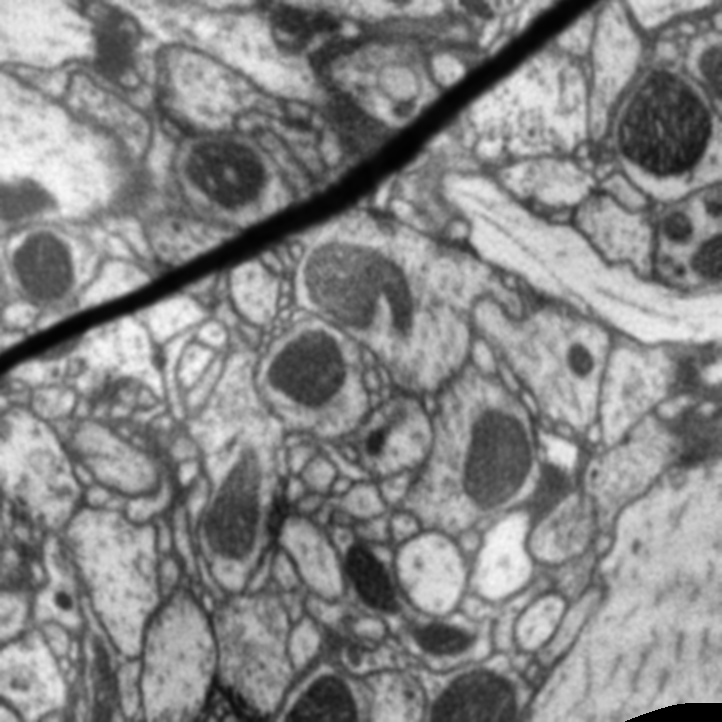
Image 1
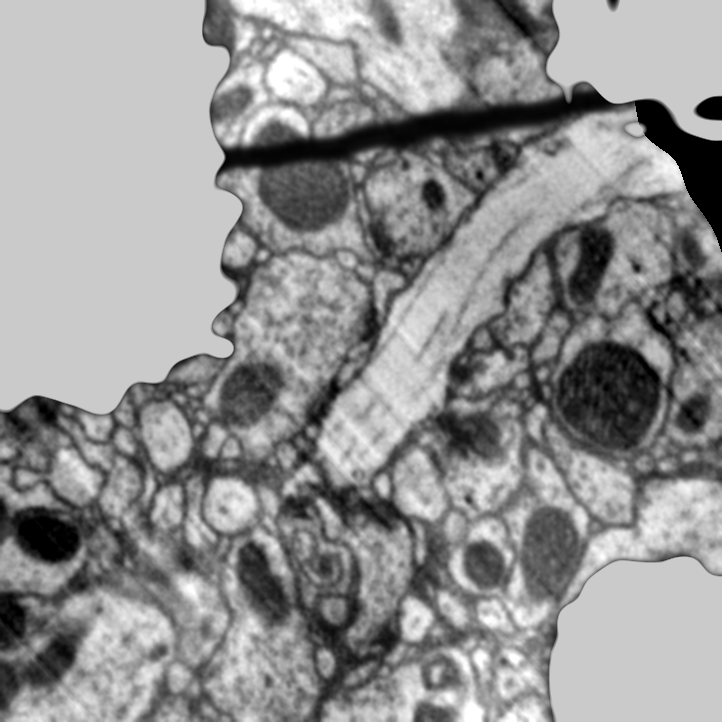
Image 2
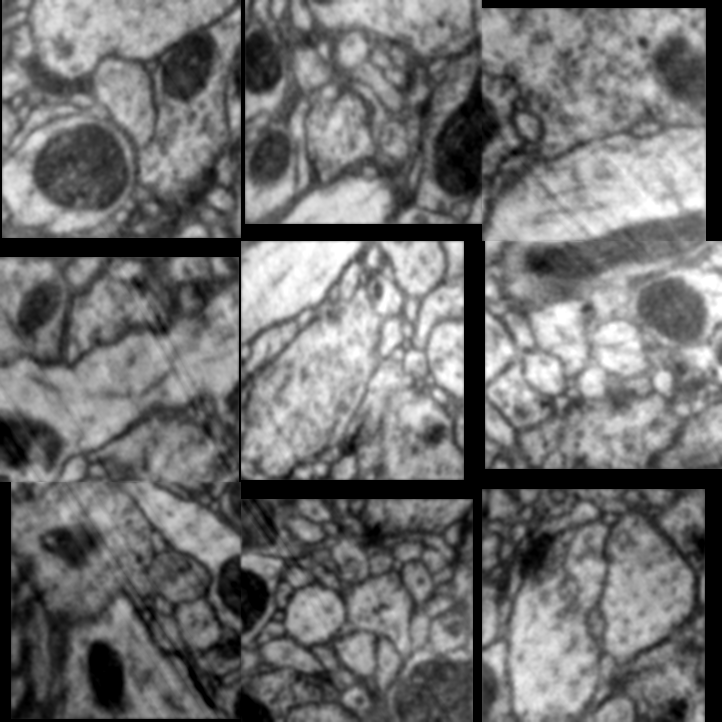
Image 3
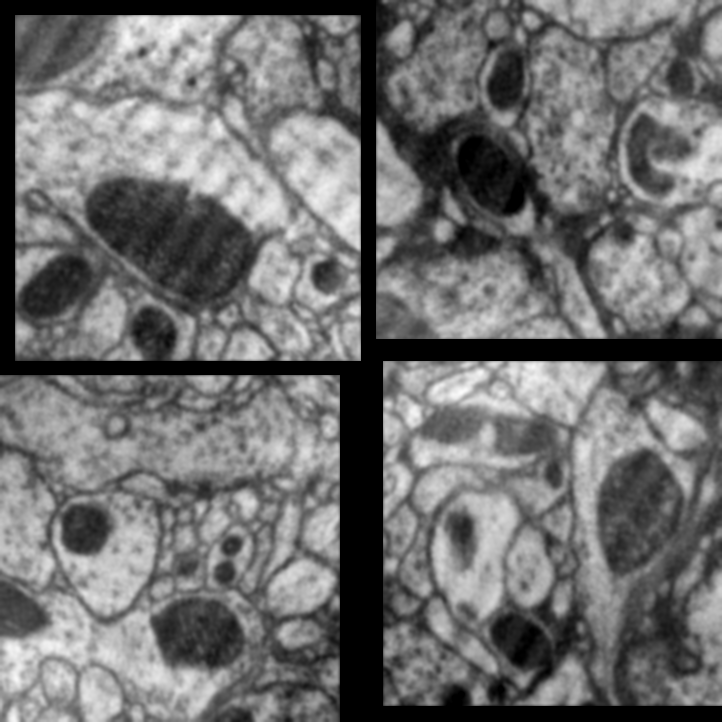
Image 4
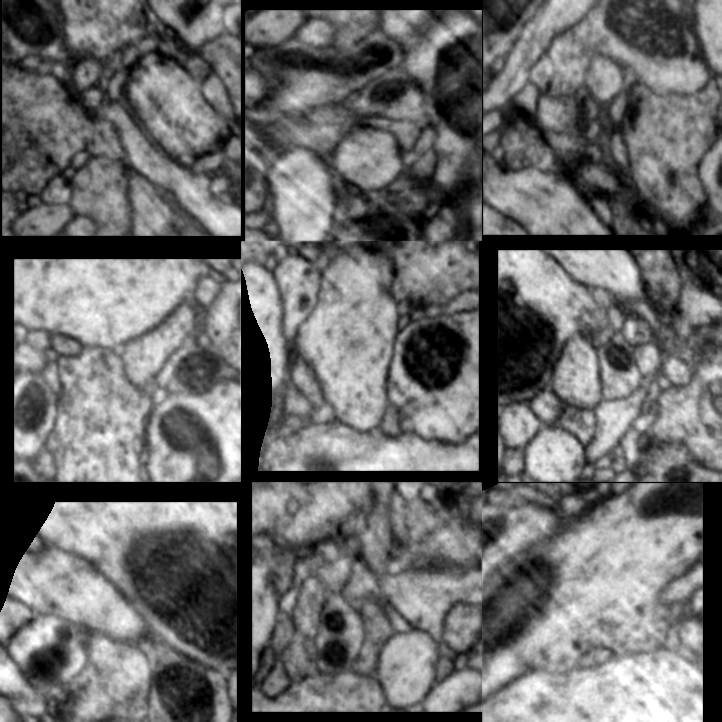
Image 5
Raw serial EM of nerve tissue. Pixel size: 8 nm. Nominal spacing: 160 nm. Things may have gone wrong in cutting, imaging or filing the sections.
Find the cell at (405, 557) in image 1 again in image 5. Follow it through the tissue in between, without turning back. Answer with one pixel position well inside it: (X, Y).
(405, 667)

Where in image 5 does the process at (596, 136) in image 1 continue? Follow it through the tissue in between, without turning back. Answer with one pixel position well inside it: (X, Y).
(144, 355)

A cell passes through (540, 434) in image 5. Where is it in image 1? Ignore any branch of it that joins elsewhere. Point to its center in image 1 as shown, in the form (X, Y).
(254, 292)

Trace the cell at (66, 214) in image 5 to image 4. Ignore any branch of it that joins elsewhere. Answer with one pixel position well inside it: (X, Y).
(449, 390)

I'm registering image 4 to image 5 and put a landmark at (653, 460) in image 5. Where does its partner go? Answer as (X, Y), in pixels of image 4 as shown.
(302, 380)

